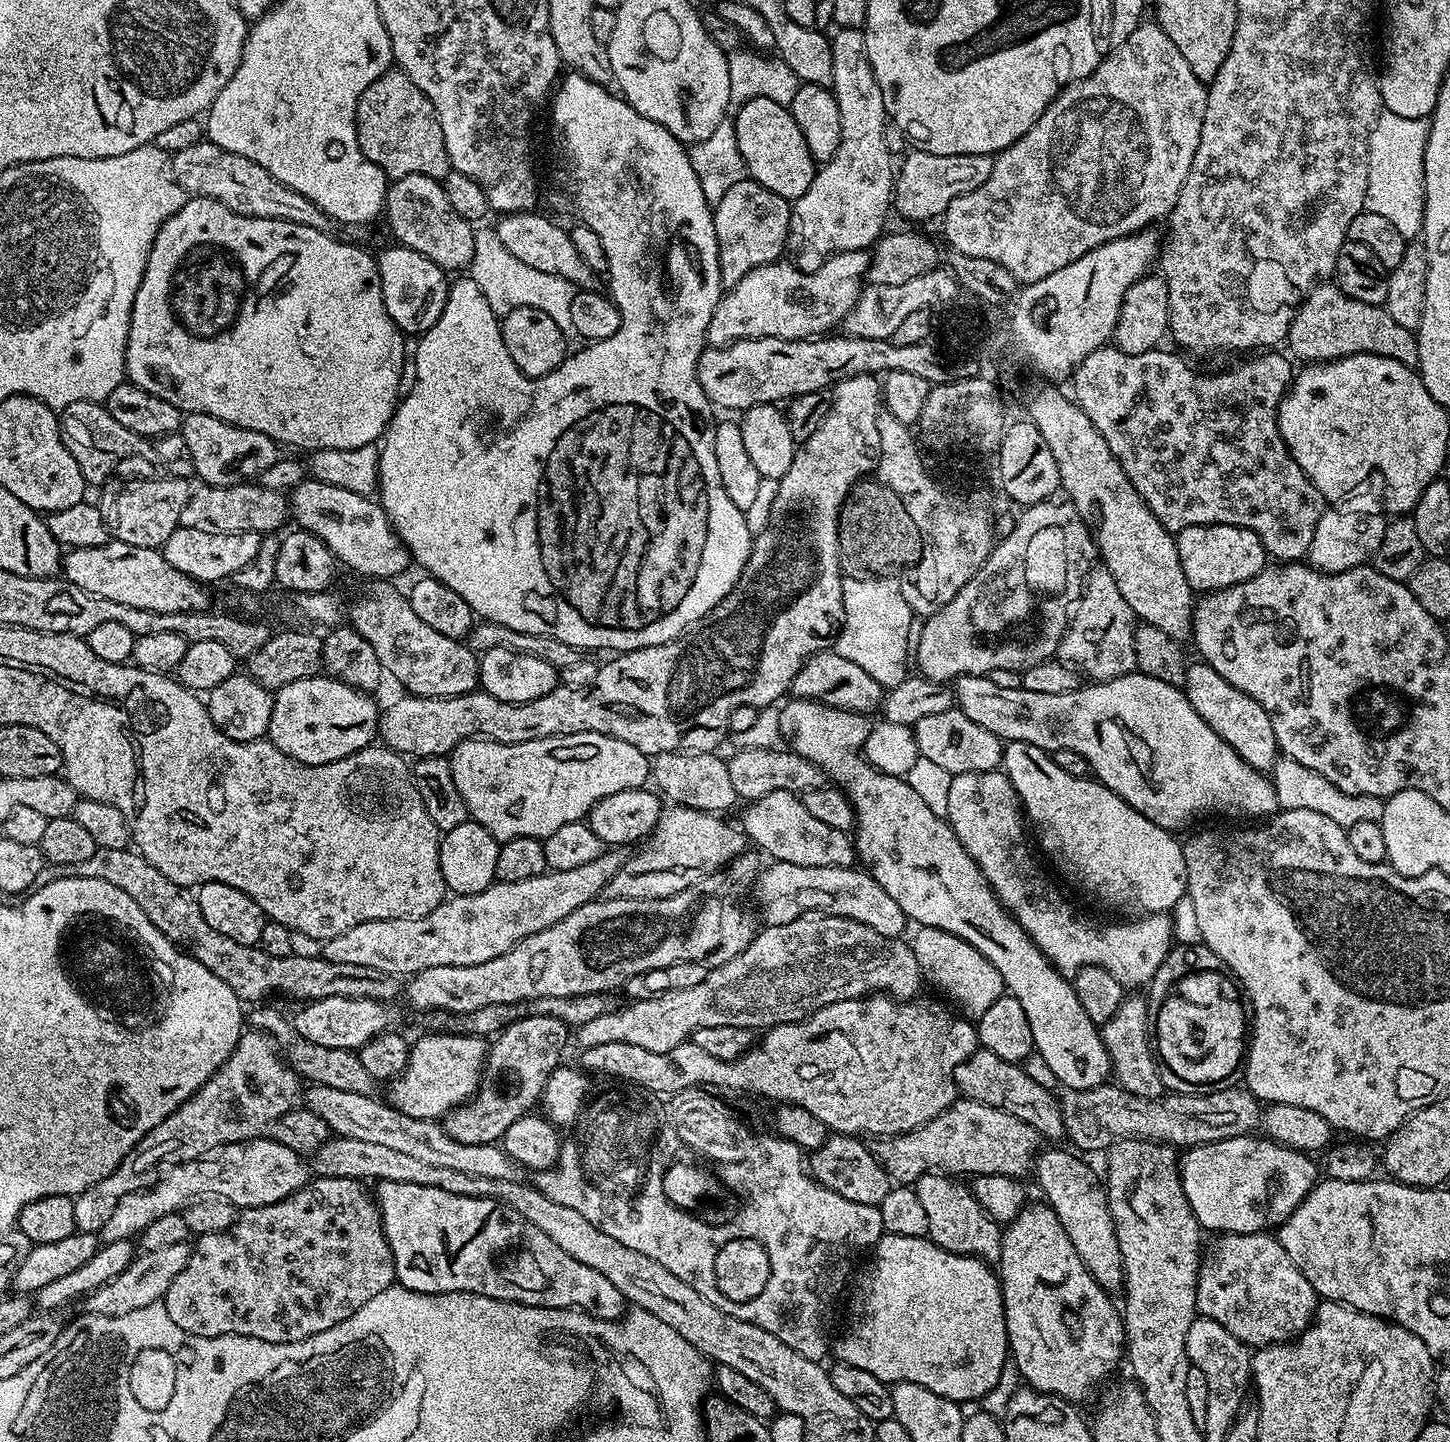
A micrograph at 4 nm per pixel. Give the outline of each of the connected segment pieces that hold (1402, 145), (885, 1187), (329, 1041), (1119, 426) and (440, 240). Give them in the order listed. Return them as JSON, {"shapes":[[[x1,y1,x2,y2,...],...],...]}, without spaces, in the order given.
{"shapes":[[[1381,111,1368,143,1367,211,1382,214,1382,218,1390,221,1398,234,1402,234,1402,238,1409,242,1415,241,1424,227,1424,151,1429,127,1428,120,1398,118,1398,114]],[[829,1135,827,1142,807,1157,806,1164,812,1179,842,1194,842,1198,850,1198,850,1202,879,1206,882,1198,886,1198,886,1194,894,1187,893,1181,889,1180,886,1170,878,1162,871,1147,855,1136]],[[318,998,307,1001,296,1013,291,1013,290,1019,293,1026,306,1038,306,1042,314,1042,317,1046,334,1046,359,1050,364,1044,370,1043,376,1036,389,1031,387,1003,366,998]],[[1105,346,1094,350,1076,368,1070,377,1072,384,1071,395,1074,397,1077,406,1094,422,1094,426,1106,438,1106,446,1118,458,1122,470,1126,470,1126,478,1138,490,1138,494,1146,502,1148,509,1166,526,1166,530,1173,534,1182,531,1190,526,1202,526,1203,524,1225,524,1226,526,1238,526,1258,534,1258,538,1264,544,1264,551,1269,557,1272,556,1276,562,1300,562,1305,559,1310,550,1310,542,1314,542,1314,529,1318,527,1318,518,1326,511,1326,501,1318,486,1306,478,1302,466,1294,462,1292,453,1284,444,1282,434,1278,430,1276,412,1280,409,1282,398,1287,393,1294,375,1293,361,1283,351,1268,350,1263,354,1256,354,1253,360,1244,360,1225,372,1195,372,1188,368,1187,364,1179,360,1172,352,1160,352,1153,350,1146,354,1126,354,1121,348]],[[406,174,406,178,391,181,382,216,388,219,388,228,397,245,422,254,445,273,456,274,452,272,471,265,476,254,473,225,463,220,454,206,450,206,450,198,446,198,441,181,426,178,426,174]]]}

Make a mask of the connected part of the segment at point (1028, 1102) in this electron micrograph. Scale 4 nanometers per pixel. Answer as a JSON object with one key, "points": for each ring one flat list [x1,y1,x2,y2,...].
{"points":[[978,1048,966,1062,955,1068,955,1082,957,1091,965,1099,1014,1112,1024,1122,1037,1128,1041,1137,1061,1135,1063,1109,1059,1106,1057,1097,1055,1100,1055,1093,1038,1085,1038,1082,1024,1072,1020,1064,1008,1063,992,1051]]}

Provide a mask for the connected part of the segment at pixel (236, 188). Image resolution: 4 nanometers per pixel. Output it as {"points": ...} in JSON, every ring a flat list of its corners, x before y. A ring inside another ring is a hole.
{"points":[[207,138,186,150,171,153,170,175,189,197,205,196,217,200,243,216,298,222,298,226,310,226,319,232,333,231,333,220,322,210,318,210,318,206,314,206,310,198,278,182,278,178,274,178,270,170,262,170,258,162,250,162,250,158,242,158,242,154,230,154,230,150,222,150,222,146]]}

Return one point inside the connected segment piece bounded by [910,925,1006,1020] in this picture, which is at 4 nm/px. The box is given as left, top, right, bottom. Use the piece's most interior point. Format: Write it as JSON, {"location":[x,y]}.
{"location":[968,979]}

